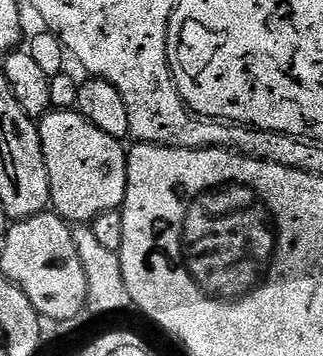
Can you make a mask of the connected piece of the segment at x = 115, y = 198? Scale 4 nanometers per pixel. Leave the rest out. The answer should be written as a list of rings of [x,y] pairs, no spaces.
[[[51,110],[37,121],[40,146],[44,150],[44,166],[48,166],[50,203],[71,226],[89,226],[100,214],[119,211],[126,201],[126,158],[127,149],[123,141],[93,125],[77,110]]]

